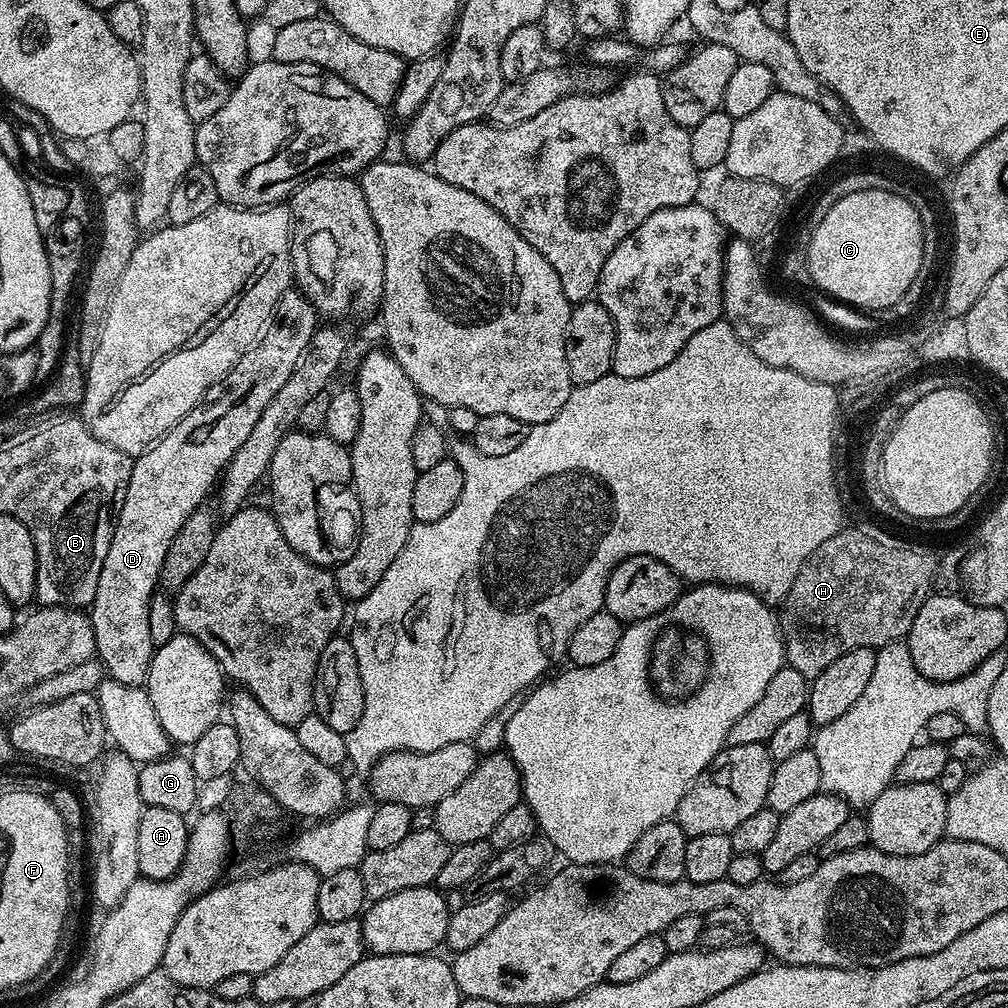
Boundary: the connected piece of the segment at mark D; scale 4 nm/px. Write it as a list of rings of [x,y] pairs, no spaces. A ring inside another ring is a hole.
[[[299,290],[284,292],[282,298],[278,298],[272,316],[251,350],[242,354],[238,363],[217,384],[206,390],[198,406],[194,406],[194,410],[190,410],[186,418],[177,422],[151,448],[135,457],[130,482],[126,486],[122,506],[116,514],[116,522],[112,526],[110,550],[106,550],[106,562],[102,562],[102,574],[98,574],[98,586],[90,605],[96,656],[111,679],[123,684],[138,685],[147,681],[154,651],[150,638],[150,598],[160,584],[160,571],[166,558],[166,550],[170,548],[174,534],[182,528],[186,518],[190,518],[190,514],[201,507],[211,484],[213,483],[213,487],[217,483],[228,460],[234,458],[238,446],[246,442],[254,422],[258,422],[270,398],[274,398],[274,394],[282,390],[286,378],[290,378],[294,365],[298,363],[298,358],[302,358],[302,350],[306,350],[317,327],[318,317],[310,301]]]

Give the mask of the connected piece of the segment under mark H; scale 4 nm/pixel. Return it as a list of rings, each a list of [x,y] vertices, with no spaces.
[[[872,524],[866,525],[865,528],[848,527],[841,527],[840,532],[834,534],[834,538],[822,542],[822,546],[818,546],[816,553],[804,563],[798,578],[794,578],[794,586],[790,590],[790,594],[782,602],[784,613],[781,611],[778,616],[780,637],[784,639],[784,659],[787,667],[798,670],[798,674],[802,674],[806,678],[815,678],[818,674],[822,674],[822,670],[826,670],[826,666],[830,666],[830,662],[834,662],[834,658],[838,658],[843,652],[849,652],[855,648],[875,648],[879,650],[886,644],[903,641],[908,635],[918,610],[927,602],[934,588],[937,557],[932,556],[930,549],[923,548],[920,544],[911,544],[908,540],[899,540],[898,537],[891,536],[890,533],[883,532],[882,529],[875,528]]]

